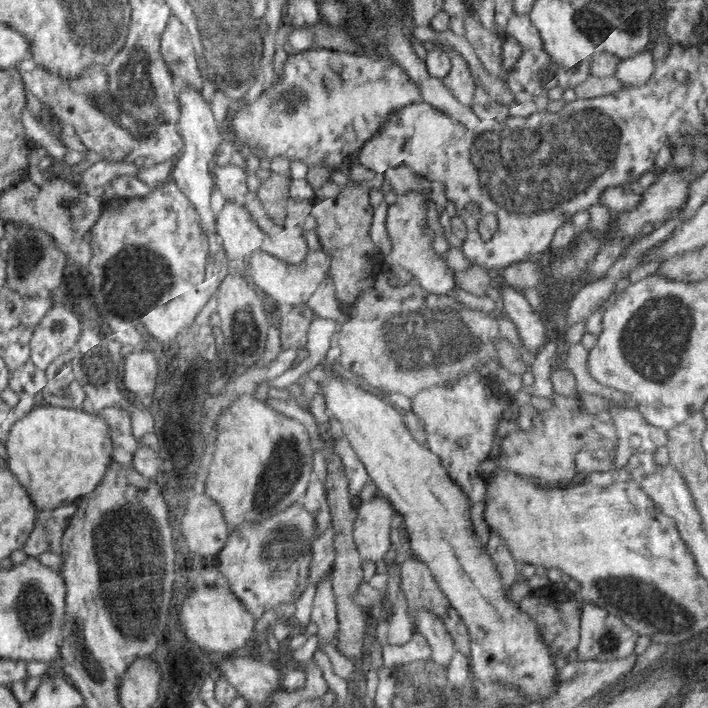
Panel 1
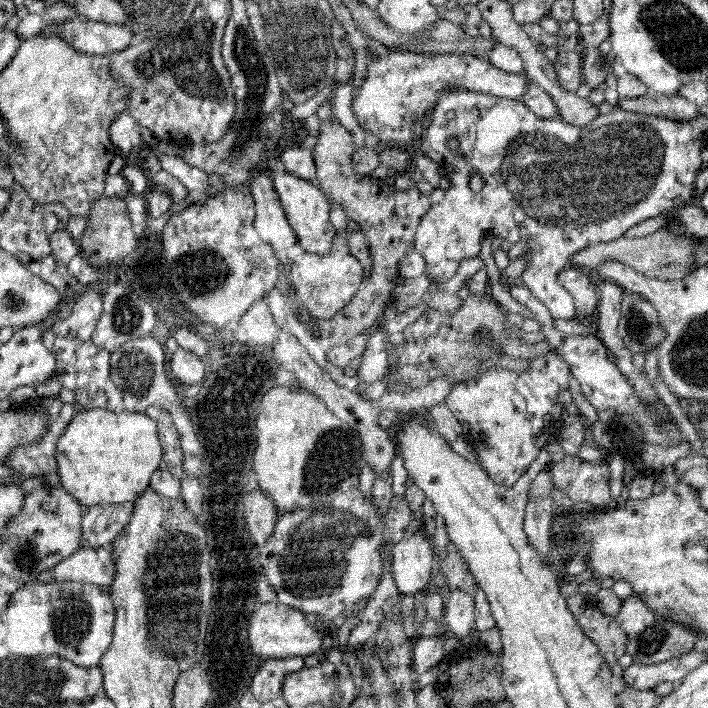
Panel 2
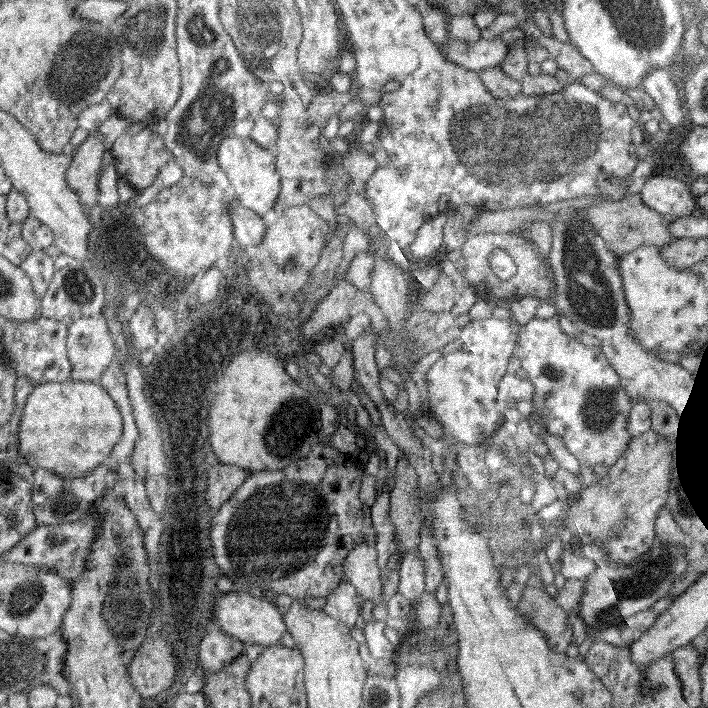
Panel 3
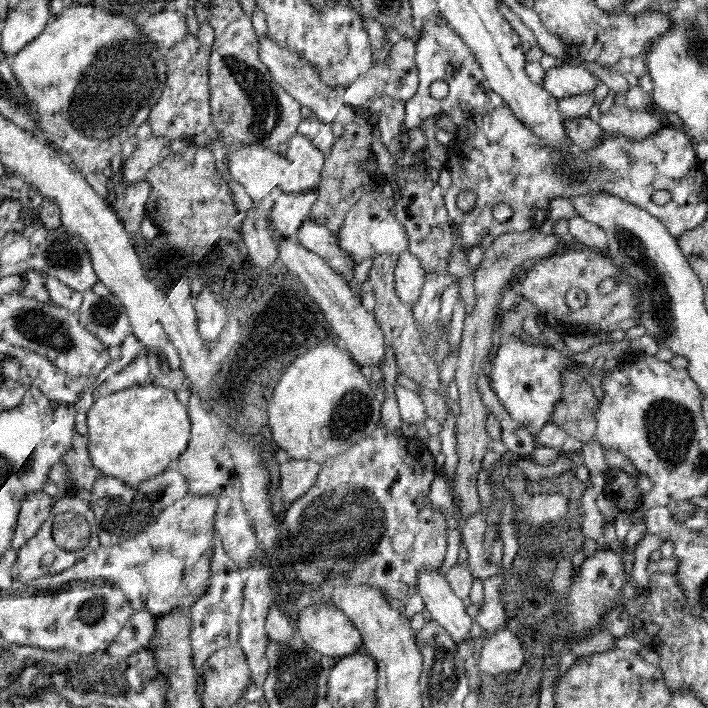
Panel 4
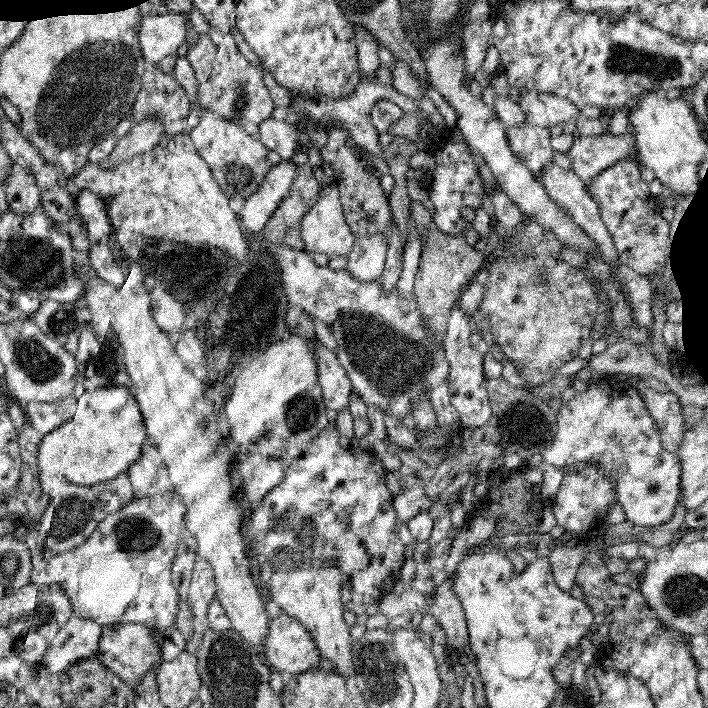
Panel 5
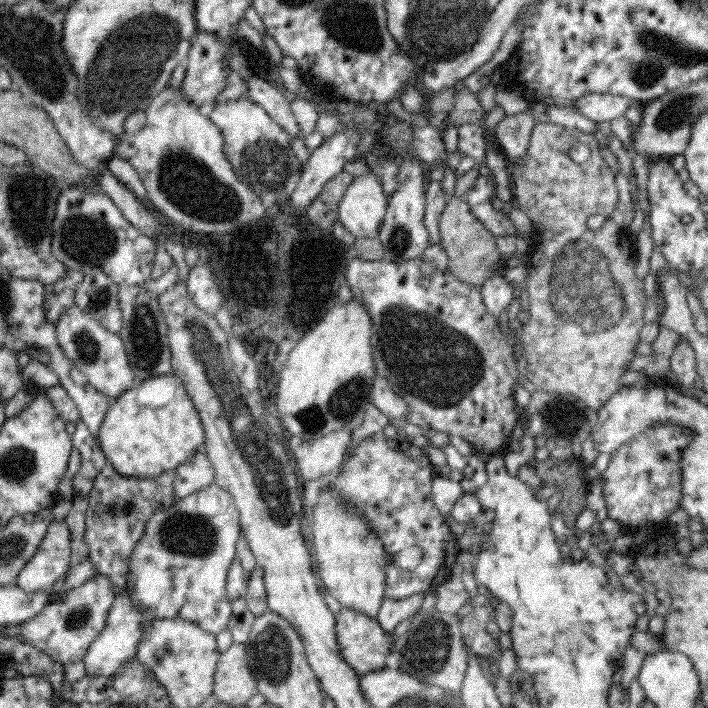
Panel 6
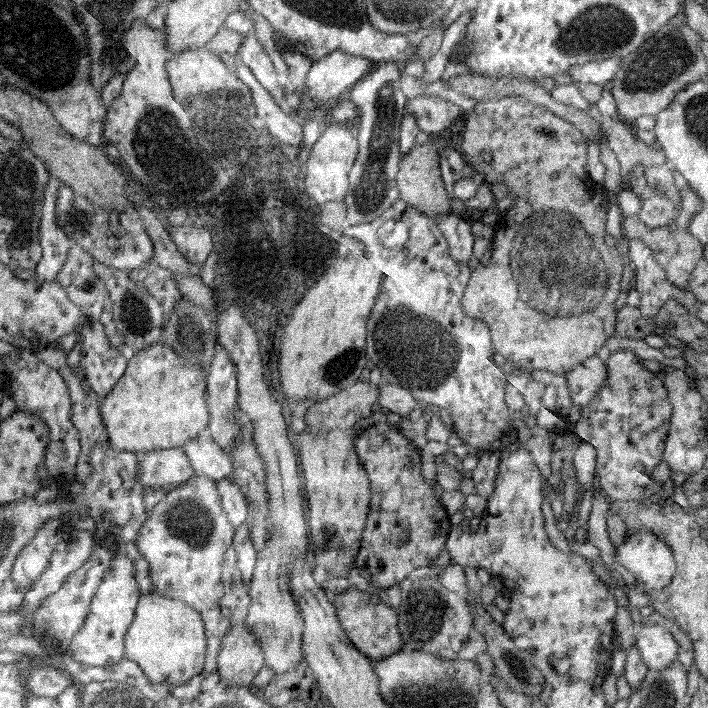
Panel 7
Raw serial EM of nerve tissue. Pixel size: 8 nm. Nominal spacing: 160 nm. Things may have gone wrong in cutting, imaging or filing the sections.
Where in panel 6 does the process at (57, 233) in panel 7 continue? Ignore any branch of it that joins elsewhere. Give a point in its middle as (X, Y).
(60, 296)

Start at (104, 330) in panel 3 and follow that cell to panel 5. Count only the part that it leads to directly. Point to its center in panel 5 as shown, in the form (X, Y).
(46, 418)

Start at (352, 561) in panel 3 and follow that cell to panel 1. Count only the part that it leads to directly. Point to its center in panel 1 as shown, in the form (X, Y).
(373, 537)

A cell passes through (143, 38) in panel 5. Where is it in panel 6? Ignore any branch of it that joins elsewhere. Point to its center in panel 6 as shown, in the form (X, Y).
(220, 7)

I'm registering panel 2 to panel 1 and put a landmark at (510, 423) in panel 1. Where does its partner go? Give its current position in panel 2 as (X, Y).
(550, 435)

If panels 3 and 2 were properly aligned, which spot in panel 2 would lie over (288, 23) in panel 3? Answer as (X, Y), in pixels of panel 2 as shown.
(341, 61)

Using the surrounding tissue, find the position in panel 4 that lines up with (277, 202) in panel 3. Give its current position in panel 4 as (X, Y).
(329, 209)

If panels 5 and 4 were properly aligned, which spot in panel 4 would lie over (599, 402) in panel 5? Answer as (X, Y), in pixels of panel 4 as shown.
(649, 382)

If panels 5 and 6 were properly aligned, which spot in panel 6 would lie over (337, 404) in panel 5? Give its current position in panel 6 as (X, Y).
(379, 400)

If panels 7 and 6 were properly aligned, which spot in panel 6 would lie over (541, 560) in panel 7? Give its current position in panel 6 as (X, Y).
(550, 579)

